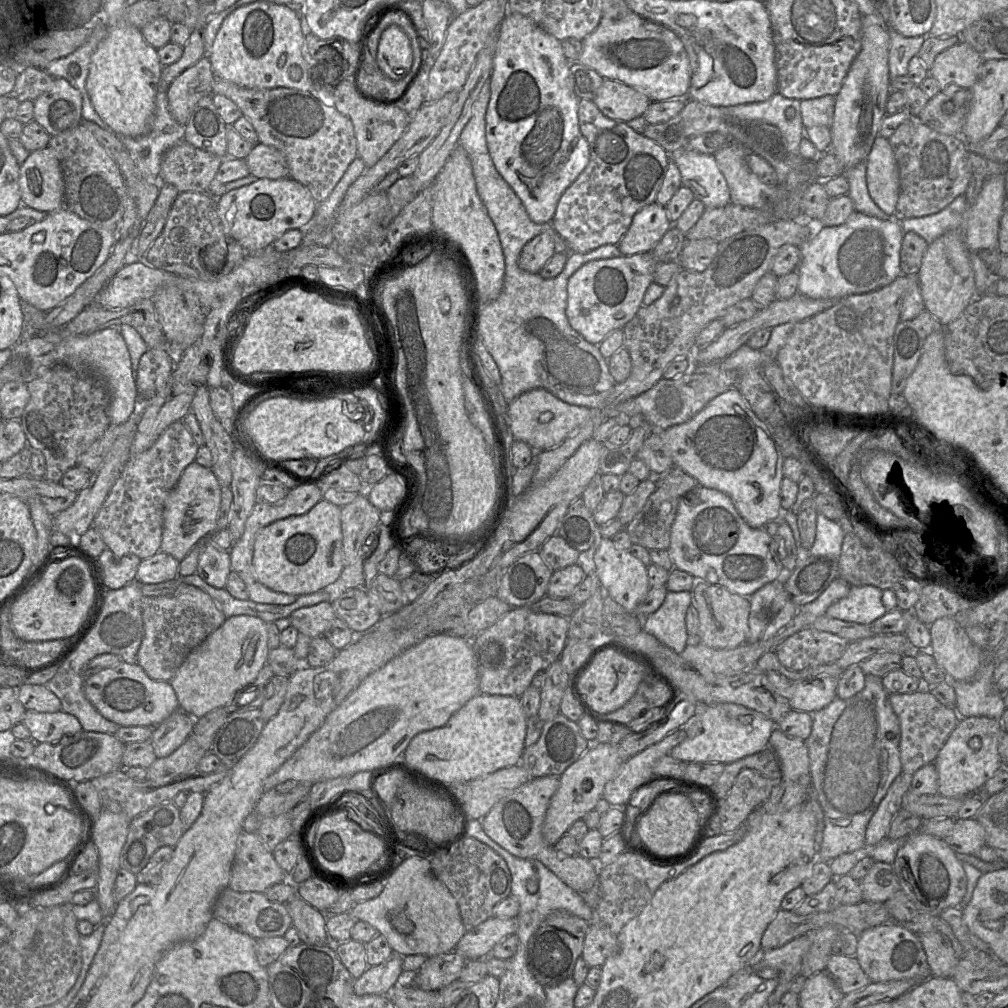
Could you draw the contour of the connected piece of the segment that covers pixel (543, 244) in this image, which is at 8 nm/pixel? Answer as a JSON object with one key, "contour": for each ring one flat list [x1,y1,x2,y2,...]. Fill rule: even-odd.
{"contour":[[541,233,527,242,518,258,520,269,529,273,539,273,555,254,555,246,549,233]]}

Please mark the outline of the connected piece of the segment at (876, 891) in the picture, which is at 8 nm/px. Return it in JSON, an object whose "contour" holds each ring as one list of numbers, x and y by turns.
{"contour":[[875,862,861,880,863,901,885,903,894,893,901,890,893,864]]}

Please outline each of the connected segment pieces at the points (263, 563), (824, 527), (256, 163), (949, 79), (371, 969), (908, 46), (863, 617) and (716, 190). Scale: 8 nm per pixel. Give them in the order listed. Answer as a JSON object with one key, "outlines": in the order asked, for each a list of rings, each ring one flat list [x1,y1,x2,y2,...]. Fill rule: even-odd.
{"outlines":[[[322,499,303,515,265,526,255,537,252,565,258,581,275,592,301,596,338,584,344,568,341,507]],[[818,513,816,518,816,536,812,547,809,549,810,555,838,559,841,554,844,537,845,532,837,522]],[[256,144,245,158,251,175,258,179,281,179,289,177,285,156,273,146]],[[960,41,939,53,929,70,940,89,970,89,977,80,983,63,980,54,968,43]],[[393,954,380,965,368,966,365,972,354,980,353,991,358,996,386,995,394,986,402,971,401,955]],[[891,26,888,27,890,46,888,66,890,80,898,76,906,76,908,63,919,52,926,36,904,37]],[[851,586,848,595,835,602,826,611,831,618,870,625,887,612,883,590,873,586]],[[674,151,669,159,677,165,681,175,681,186,693,188,695,194,703,198,707,209,711,206,726,206,731,203,727,182,719,170,713,154,696,151],[691,181,700,181,709,191,701,195]]]}

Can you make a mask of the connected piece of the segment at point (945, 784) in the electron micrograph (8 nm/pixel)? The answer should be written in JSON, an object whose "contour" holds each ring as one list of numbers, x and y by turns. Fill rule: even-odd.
{"contour":[[985,716,960,718,943,748,933,762,938,773,938,794,946,797,966,797,981,790,1002,767,998,752,999,719]]}

